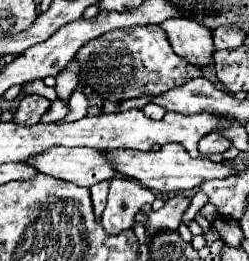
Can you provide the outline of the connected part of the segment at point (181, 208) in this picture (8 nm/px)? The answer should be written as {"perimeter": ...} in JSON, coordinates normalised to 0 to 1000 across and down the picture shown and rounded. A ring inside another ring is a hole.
{"perimeter":[[[703,747],[703,755],[679,755],[663,770],[663,785],[639,801],[639,808],[614,808],[602,782],[586,782],[570,808],[590,820],[598,847],[590,847],[590,923],[622,900],[622,885],[639,877],[687,877],[703,885],[727,854],[727,831],[735,816],[751,808],[751,793],[767,785],[767,755],[743,755],[743,747]]]}

